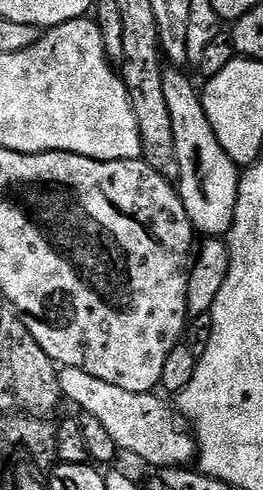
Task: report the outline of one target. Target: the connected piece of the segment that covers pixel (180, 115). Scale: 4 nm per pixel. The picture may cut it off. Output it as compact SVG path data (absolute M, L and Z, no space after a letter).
M171 66L163 73L165 106L169 106L169 122L173 122L173 146L177 154L177 191L189 214L189 222L196 233L207 238L223 238L231 231L235 207L239 197L240 165L225 154L213 126L205 114L200 89L178 67Z

